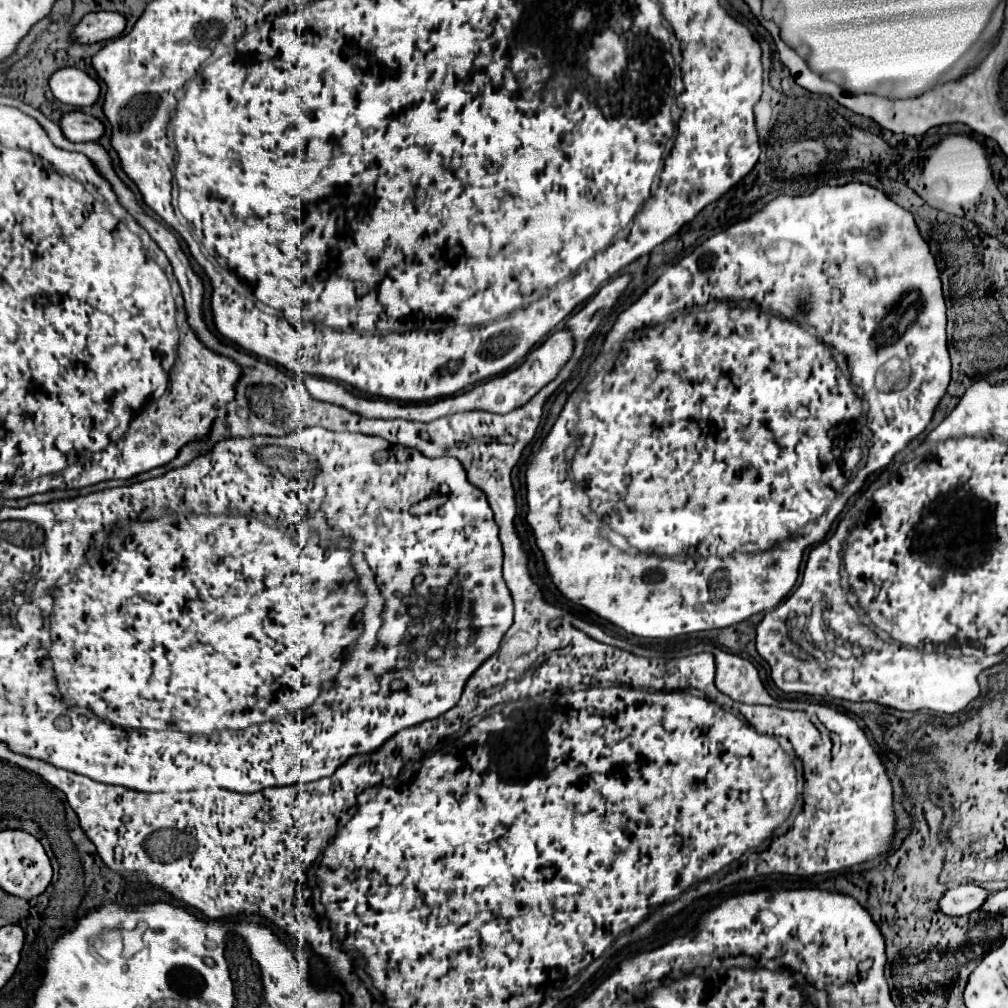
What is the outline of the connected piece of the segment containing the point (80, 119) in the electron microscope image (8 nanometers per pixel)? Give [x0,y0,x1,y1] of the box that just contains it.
[60,111,104,141]

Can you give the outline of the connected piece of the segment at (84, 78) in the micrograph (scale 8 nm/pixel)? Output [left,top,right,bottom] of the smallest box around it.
[50,67,100,107]

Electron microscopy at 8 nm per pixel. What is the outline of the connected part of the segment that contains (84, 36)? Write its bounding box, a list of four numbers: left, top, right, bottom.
[72,13,126,43]

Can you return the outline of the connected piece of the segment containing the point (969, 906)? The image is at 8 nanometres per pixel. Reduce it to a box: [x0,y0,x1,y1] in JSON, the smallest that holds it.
[940,885,990,915]

